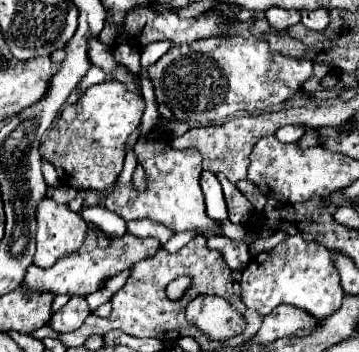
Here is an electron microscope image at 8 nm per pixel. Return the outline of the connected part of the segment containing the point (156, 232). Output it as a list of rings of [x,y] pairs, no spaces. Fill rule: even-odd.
[[[133,220],[133,222],[127,222],[127,230],[129,230],[129,234],[133,234],[133,236],[157,238],[161,246],[173,236],[171,230],[165,230],[163,226],[157,226],[157,224],[153,224],[153,222],[149,222],[149,220]]]

